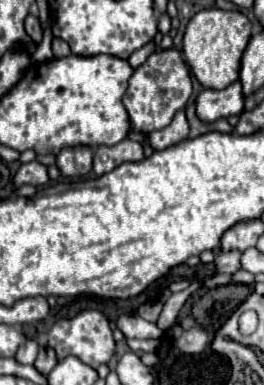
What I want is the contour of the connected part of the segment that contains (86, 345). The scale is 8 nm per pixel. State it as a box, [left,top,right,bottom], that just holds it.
[48,309,116,367]

